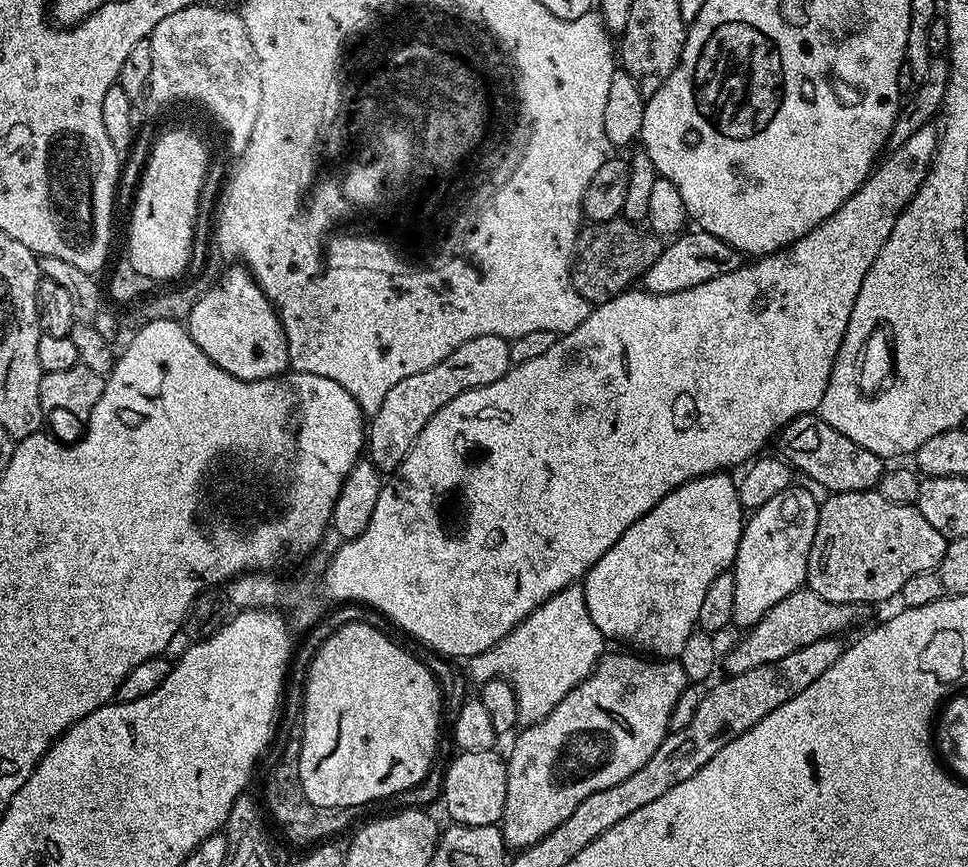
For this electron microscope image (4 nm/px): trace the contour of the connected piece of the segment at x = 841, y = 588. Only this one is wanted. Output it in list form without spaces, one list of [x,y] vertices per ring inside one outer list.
[[[878,490],[870,492],[837,492],[820,504],[818,526],[808,555],[807,587],[822,598],[839,604],[880,604],[883,600],[899,597],[902,586],[914,574],[933,571],[942,562],[949,541],[944,539],[915,506],[886,502]]]

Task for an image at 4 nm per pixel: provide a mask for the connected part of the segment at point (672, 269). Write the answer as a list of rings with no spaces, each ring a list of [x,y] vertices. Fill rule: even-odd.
[[[688,230],[665,243],[662,254],[658,254],[658,262],[654,262],[654,266],[644,272],[642,284],[654,294],[674,294],[678,290],[690,290],[702,282],[710,282],[710,278],[738,270],[741,263],[741,253],[722,242],[722,238],[714,238],[714,234],[709,232]]]

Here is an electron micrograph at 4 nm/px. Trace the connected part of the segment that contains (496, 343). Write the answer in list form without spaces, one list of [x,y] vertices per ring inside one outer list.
[[[501,336],[470,338],[470,342],[462,342],[454,354],[446,354],[438,366],[430,366],[430,370],[422,370],[422,374],[410,374],[410,378],[397,382],[368,424],[366,454],[371,463],[382,474],[393,473],[399,468],[414,438],[442,406],[466,390],[490,386],[490,382],[498,382],[498,378],[507,374],[513,365],[508,346],[509,341]]]

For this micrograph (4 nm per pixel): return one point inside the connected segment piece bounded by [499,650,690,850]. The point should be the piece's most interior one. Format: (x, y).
(607, 727)

